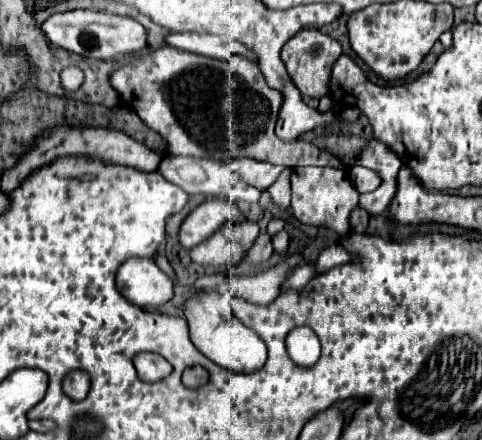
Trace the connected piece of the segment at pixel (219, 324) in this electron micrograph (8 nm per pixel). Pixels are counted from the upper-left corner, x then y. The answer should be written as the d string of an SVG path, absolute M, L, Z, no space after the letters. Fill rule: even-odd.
M200 292L198 296L186 302L186 320L190 326L190 340L202 354L206 354L210 360L214 360L216 364L228 370L234 370L234 372L258 370L266 362L264 342L258 338L258 334L248 330L244 324L240 324L236 316L222 314L218 300L220 300L220 294L216 292Z

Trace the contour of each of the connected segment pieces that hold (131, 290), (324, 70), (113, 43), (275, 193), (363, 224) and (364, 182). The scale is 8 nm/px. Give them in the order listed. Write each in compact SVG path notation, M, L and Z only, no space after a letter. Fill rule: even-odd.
M130 258L116 272L116 286L122 296L140 308L158 308L174 298L172 280L146 258Z
M302 30L284 44L282 62L286 64L286 70L292 82L296 82L300 94L306 94L310 98L322 98L328 94L328 70L340 54L340 44L334 38L322 34L320 30Z
M70 10L62 14L52 14L48 20L40 24L40 30L48 44L60 46L84 58L110 60L148 46L148 30L136 18L96 10Z
M284 170L280 174L280 178L266 190L272 198L272 202L282 210L288 212L290 210L290 186L288 186L288 170Z
M358 206L355 208L350 215L350 224L352 230L356 233L363 233L368 226L369 214Z
M352 166L352 168L348 170L348 176L350 176L352 184L356 186L356 190L358 190L360 194L376 190L376 188L380 186L380 182L382 182L380 176L378 176L378 172L374 172L374 170L370 170L370 168L364 168L364 166Z

